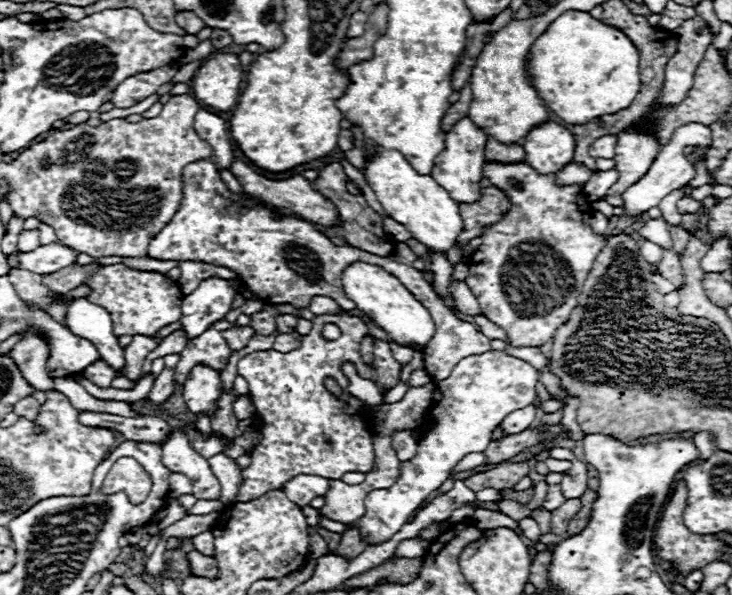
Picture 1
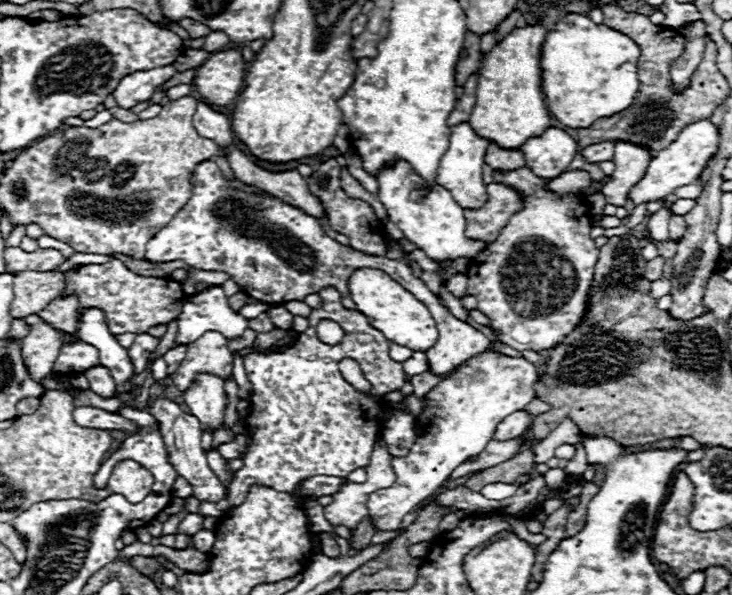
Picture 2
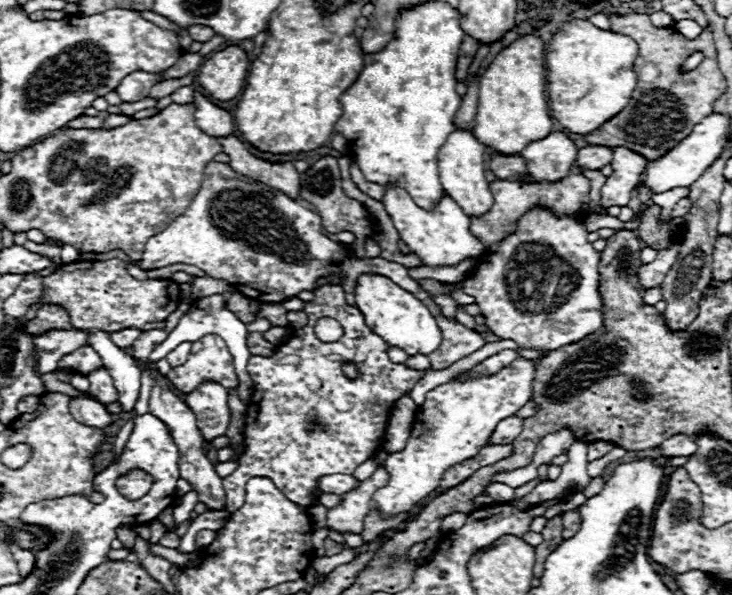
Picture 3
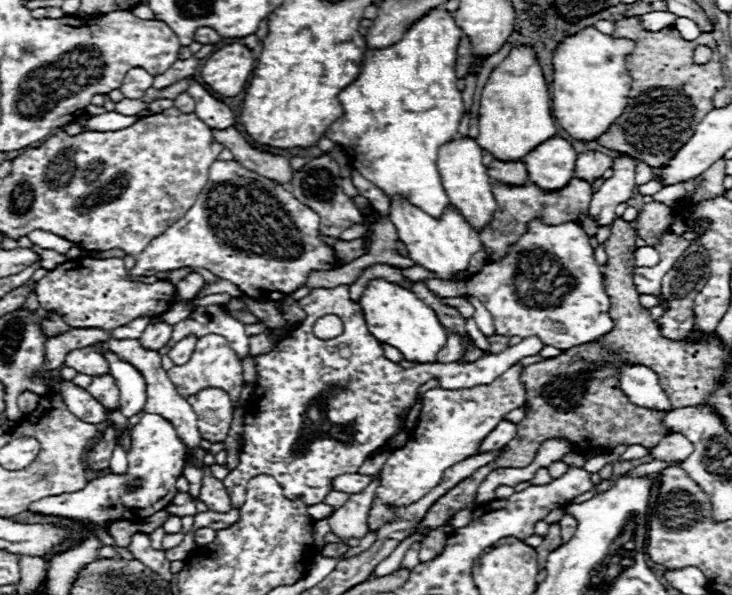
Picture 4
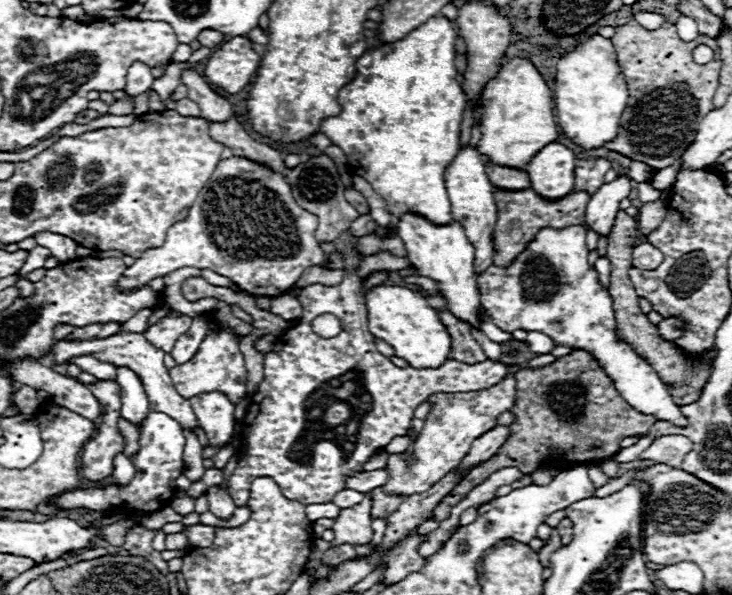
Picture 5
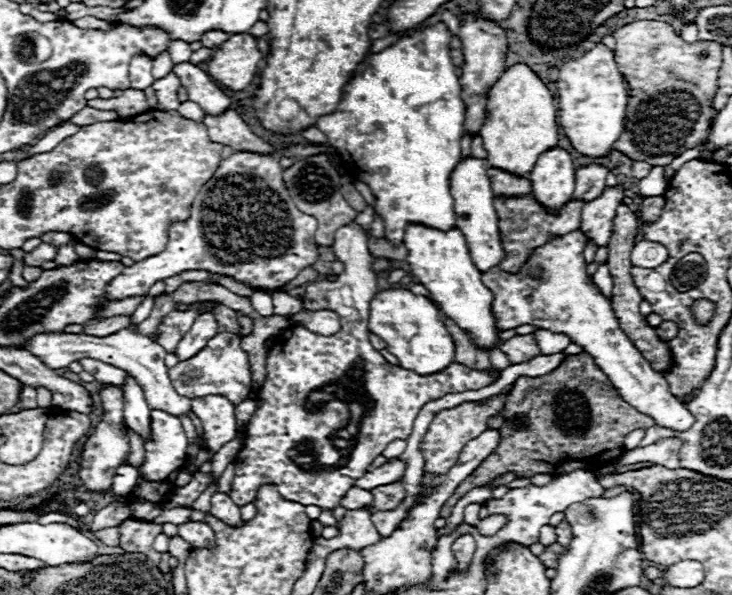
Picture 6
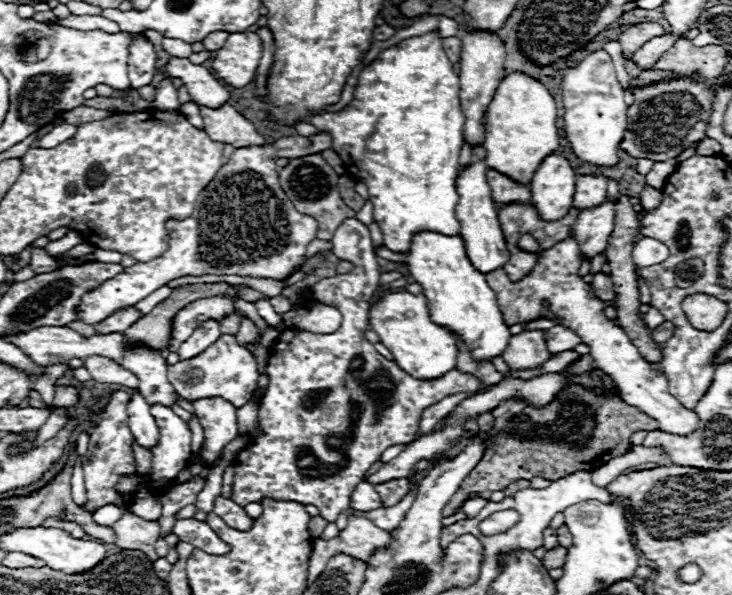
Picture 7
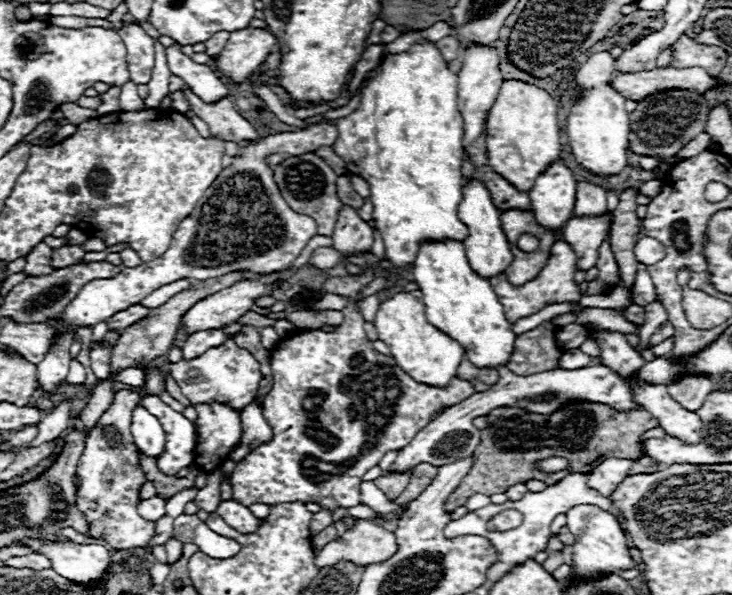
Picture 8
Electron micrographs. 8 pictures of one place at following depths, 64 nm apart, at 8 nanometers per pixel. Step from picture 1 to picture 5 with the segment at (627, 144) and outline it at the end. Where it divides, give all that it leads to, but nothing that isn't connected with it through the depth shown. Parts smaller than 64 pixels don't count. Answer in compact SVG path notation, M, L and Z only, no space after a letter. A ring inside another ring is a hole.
M624 174L610 184L602 184L600 192L596 192L586 206L584 226L594 230L598 236L608 236L612 230L618 206L624 198L628 198L628 194L630 194L630 182Z

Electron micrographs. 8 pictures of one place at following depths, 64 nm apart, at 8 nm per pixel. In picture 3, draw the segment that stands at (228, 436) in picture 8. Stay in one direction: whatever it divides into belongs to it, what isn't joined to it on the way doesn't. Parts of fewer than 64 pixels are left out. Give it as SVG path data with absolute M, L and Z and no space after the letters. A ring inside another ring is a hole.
M206 382L198 390L186 394L186 404L198 418L198 428L206 440L226 434L230 424L228 390L216 382Z

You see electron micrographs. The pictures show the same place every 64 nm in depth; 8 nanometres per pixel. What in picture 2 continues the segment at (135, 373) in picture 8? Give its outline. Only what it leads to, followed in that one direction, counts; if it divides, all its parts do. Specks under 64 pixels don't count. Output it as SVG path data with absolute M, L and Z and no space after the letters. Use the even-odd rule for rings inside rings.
M78 340L76 344L68 344L62 348L60 356L54 362L54 374L86 372L88 368L94 368L96 364L100 364L96 348Z

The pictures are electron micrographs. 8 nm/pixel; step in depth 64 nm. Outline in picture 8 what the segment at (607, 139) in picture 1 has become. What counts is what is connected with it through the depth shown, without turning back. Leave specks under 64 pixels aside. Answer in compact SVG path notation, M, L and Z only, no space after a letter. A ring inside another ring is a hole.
M578 182L574 216L596 216L606 212L606 190L594 184Z

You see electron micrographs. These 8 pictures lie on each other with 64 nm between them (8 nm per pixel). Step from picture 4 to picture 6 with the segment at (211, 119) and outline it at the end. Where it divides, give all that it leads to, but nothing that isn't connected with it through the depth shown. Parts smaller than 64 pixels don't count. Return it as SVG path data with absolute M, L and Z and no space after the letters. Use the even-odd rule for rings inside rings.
M180 62L172 66L172 72L180 78L192 102L200 104L200 108L208 114L222 114L230 106L230 98L224 94L220 86L196 64Z

